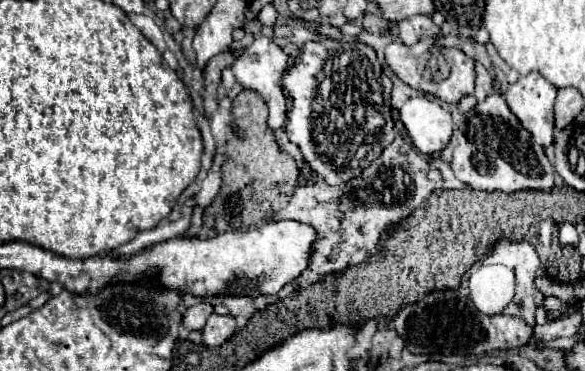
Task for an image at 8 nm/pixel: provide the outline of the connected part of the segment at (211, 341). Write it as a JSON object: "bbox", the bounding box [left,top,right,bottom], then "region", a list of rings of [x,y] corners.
{"bbox":[202,314,236,346],"region":[[[212,314],[202,330],[206,346],[220,346],[224,344],[236,330],[236,320],[232,316],[218,316]]]}

